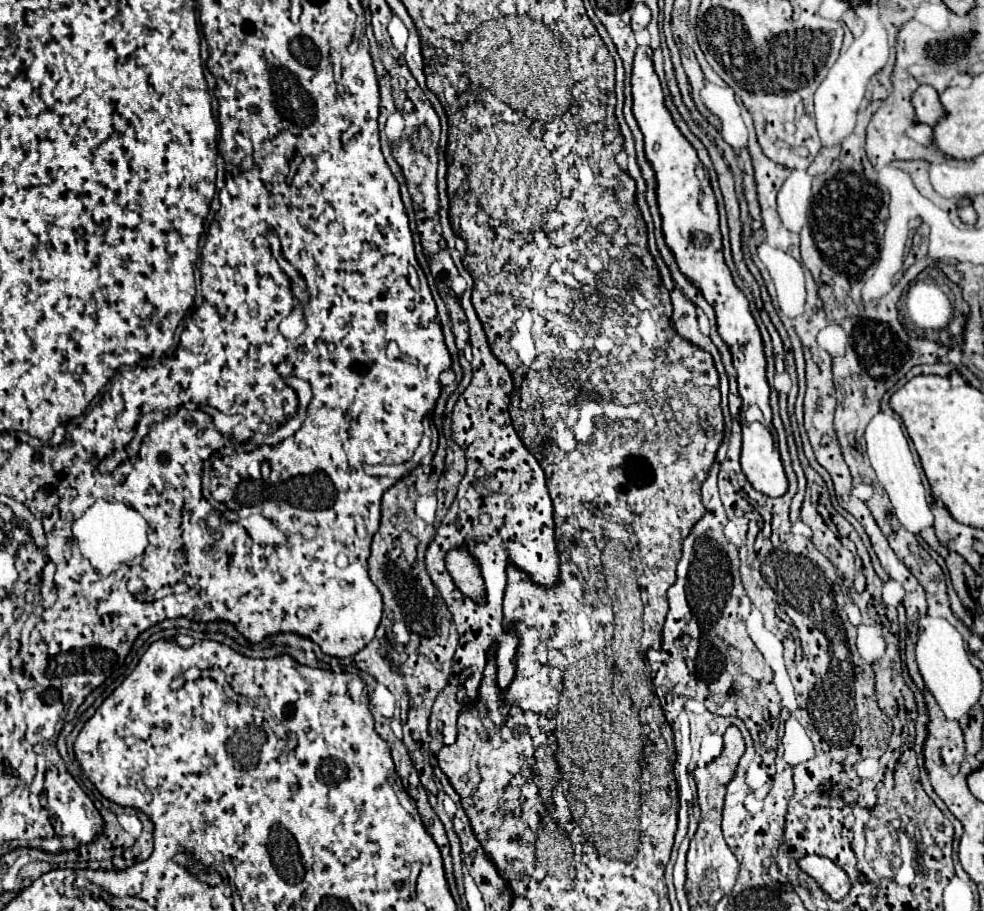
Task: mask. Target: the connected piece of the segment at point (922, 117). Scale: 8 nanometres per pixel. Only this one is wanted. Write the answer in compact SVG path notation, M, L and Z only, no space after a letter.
M920 85L912 93L912 107L914 107L916 119L930 127L942 117L942 105L938 101L938 93L930 85Z

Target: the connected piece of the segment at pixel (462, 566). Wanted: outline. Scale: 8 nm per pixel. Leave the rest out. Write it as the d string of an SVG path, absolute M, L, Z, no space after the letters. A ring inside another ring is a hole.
M454 547L448 551L446 569L456 589L464 597L472 599L474 603L480 603L480 599L486 599L486 587L480 573L480 563L466 547Z

